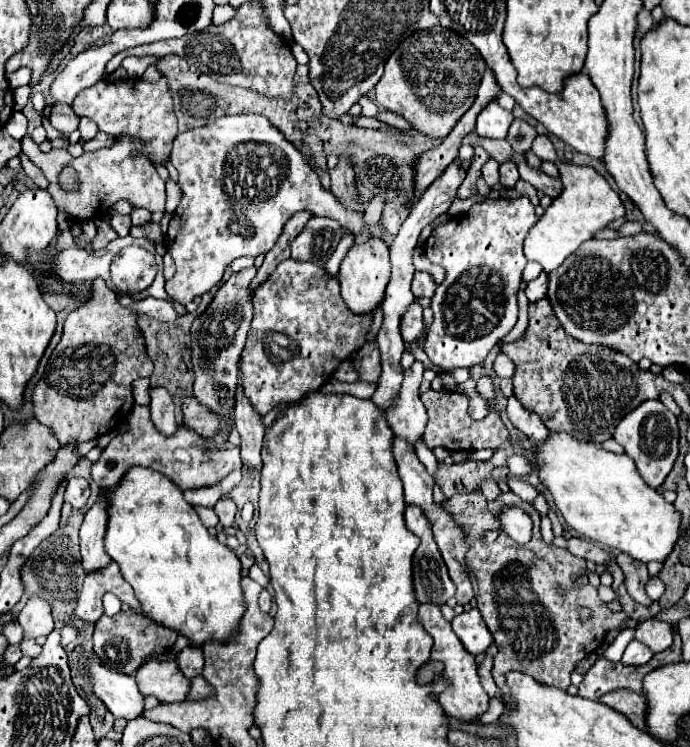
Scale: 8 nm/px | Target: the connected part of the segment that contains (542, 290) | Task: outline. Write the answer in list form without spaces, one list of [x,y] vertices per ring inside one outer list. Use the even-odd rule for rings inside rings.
[[[540,273],[534,281],[530,281],[528,285],[526,285],[526,297],[534,303],[534,301],[538,301],[538,299],[542,299],[542,297],[546,297],[546,291],[548,291],[548,275],[546,273]]]

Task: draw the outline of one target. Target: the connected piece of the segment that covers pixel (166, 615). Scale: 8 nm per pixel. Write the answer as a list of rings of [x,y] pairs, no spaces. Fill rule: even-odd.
[[[132,467],[120,485],[112,487],[108,495],[106,551],[120,565],[122,577],[132,585],[134,595],[142,605],[142,615],[156,625],[168,627],[186,637],[192,647],[202,647],[208,641],[224,643],[236,635],[242,613],[246,611],[240,587],[240,559],[232,549],[220,545],[218,539],[208,533],[194,507],[182,497],[182,491],[158,471]]]

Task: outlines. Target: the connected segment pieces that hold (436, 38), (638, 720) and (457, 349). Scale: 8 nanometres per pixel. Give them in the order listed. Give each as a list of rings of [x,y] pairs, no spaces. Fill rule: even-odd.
[[[436,25],[428,31],[410,35],[390,55],[384,75],[374,89],[376,101],[386,111],[404,117],[416,133],[438,141],[454,129],[458,119],[474,103],[484,69],[486,63],[482,55],[466,37],[458,37],[458,33],[450,33],[450,29]]]
[[[618,689],[618,691],[606,693],[600,701],[620,711],[622,715],[626,715],[640,731],[646,731],[646,707],[648,705],[646,705],[644,695],[628,691],[628,689]]]
[[[528,197],[518,199],[478,199],[468,213],[452,217],[444,225],[432,231],[424,245],[424,253],[432,263],[438,263],[446,269],[446,279],[442,285],[438,285],[434,297],[432,297],[432,311],[434,321],[430,325],[424,351],[430,357],[430,361],[444,369],[456,369],[464,367],[470,369],[486,359],[490,349],[504,339],[512,331],[512,327],[518,321],[518,289],[522,271],[526,267],[526,257],[522,253],[522,243],[526,239],[526,233],[536,225],[538,217],[534,213],[534,205]]]

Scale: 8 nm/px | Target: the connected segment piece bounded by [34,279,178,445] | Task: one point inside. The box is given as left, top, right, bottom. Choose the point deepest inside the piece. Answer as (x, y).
(86, 392)

